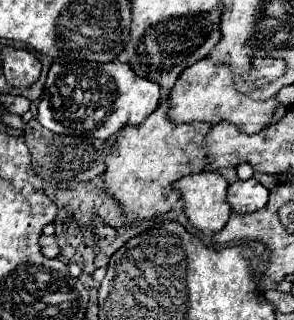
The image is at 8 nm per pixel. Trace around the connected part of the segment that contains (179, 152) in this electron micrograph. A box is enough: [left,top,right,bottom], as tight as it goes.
[103,101,211,225]

